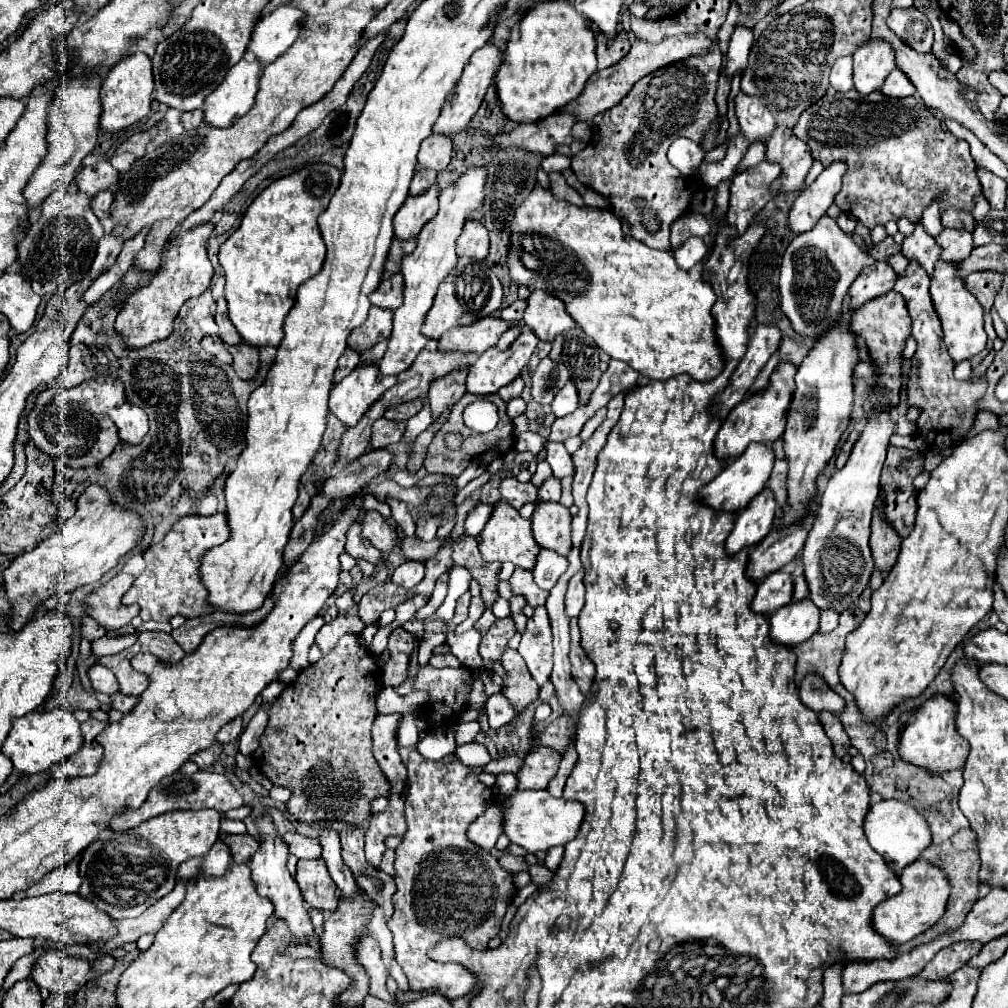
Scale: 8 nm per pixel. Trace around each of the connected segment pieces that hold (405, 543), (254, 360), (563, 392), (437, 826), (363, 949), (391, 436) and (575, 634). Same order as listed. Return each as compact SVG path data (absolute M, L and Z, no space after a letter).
M402 537L400 539L400 549L406 559L422 561L422 559L432 559L438 549L440 549L442 539L432 539L432 541L418 541L416 537Z
M232 345L228 351L234 357L234 371L240 379L252 379L260 367L260 357L256 347L246 347L246 345Z
M568 381L568 383L558 391L558 395L554 397L554 401L552 401L552 411L554 411L556 417L564 417L564 415L576 411L578 405L580 405L580 403L578 403L578 391L576 391L574 383Z
M418 751L410 753L408 759L408 793L404 799L406 805L406 823L408 831L404 835L404 841L396 849L396 893L392 899L394 905L394 915L388 921L388 927L394 935L394 951L396 951L396 961L402 967L404 975L408 977L410 991L428 991L434 989L442 993L446 999L454 1001L458 997L468 995L476 979L466 971L466 967L458 963L434 963L426 957L426 951L438 943L438 939L446 937L462 937L472 949L488 949L488 939L500 933L500 925L506 913L506 907L512 903L512 897L516 893L516 887L512 883L512 873L504 871L498 865L498 859L492 857L488 851L476 847L466 839L466 829L468 825L478 819L490 803L494 803L494 793L490 787L482 785L478 781L480 771L488 771L492 775L498 775L496 771L502 773L518 772L524 763L520 757L500 757L490 761L486 767L466 767L458 761L456 755L450 755L442 761L428 761Z
M370 937L362 939L358 945L358 961L364 965L368 977L370 977L370 995L378 999L386 999L386 1003L396 1003L396 997L386 989L388 971L382 963L378 941L372 941Z
M384 417L374 421L372 425L372 447L382 449L382 447L394 447L404 435L404 423L394 423Z
M578 617L570 623L570 663L572 663L572 679L578 683L580 691L586 695L592 687L594 679L594 663L586 657L580 647L580 631L578 631Z

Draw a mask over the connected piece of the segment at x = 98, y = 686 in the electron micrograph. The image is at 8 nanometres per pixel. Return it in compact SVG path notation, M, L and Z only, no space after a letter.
M94 663L88 669L88 679L90 679L90 685L96 693L112 695L112 693L118 691L118 681L116 681L114 673L108 667L102 667L100 663Z

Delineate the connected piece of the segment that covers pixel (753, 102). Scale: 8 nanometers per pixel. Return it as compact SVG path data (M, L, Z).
M740 91L734 97L734 107L736 107L736 119L738 119L738 125L740 125L740 131L750 141L756 141L756 139L766 141L772 135L776 123L774 123L772 113L762 103L762 99L744 95Z

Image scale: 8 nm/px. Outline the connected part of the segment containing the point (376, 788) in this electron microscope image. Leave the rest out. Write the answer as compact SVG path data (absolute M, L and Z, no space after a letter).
M344 635L330 651L328 655L324 655L318 663L308 665L306 669L302 669L298 673L298 677L286 687L286 691L282 691L282 695L278 699L272 701L270 709L268 709L268 727L260 737L260 747L252 753L252 763L274 783L274 785L282 785L282 787L290 787L292 789L292 797L286 803L288 811L304 823L312 823L312 821L320 821L320 819L344 819L348 823L360 823L370 815L370 801L376 797L386 797L388 795L388 781L382 777L382 771L378 767L378 763L372 757L372 737L370 737L370 729L372 729L372 721L376 719L376 695L382 689L382 669L378 667L376 659L372 655L368 655L368 651L364 651L364 647L360 645L358 635Z

